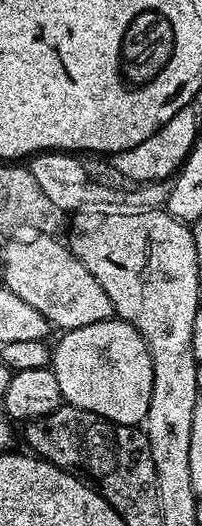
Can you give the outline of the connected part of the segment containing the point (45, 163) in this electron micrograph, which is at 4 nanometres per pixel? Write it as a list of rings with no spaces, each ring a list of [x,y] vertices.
[[[38,153],[29,160],[28,166],[32,177],[36,179],[36,185],[44,189],[44,197],[52,201],[60,210],[67,213],[77,213],[87,209],[109,209],[119,213],[131,211],[145,211],[154,209],[165,200],[168,190],[165,182],[148,183],[139,186],[134,191],[117,191],[114,187],[105,187],[94,179],[86,176],[82,167],[74,164],[75,156],[70,153]]]

